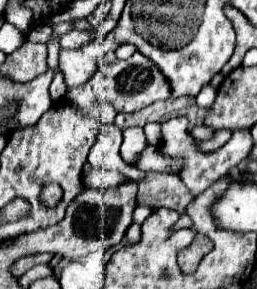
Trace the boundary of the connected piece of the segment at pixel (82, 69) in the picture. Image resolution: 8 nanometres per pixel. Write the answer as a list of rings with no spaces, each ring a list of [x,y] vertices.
[[[98,39],[78,49],[62,49],[60,51],[60,69],[68,73],[68,87],[76,87],[88,81],[88,77],[96,73],[96,67],[106,51],[108,47]]]

